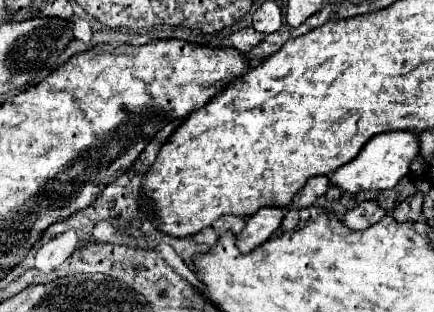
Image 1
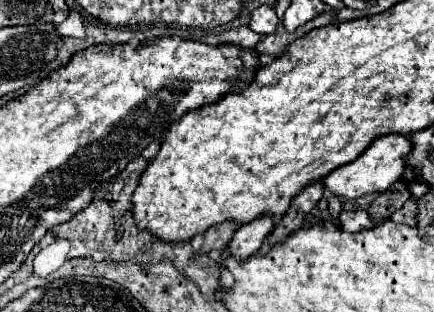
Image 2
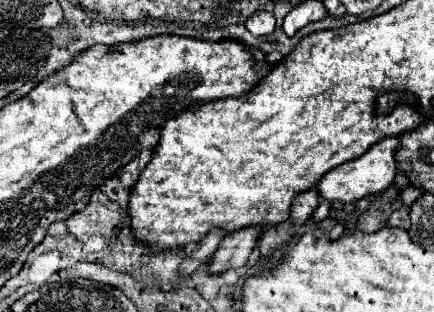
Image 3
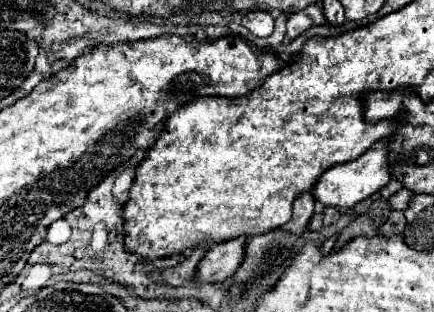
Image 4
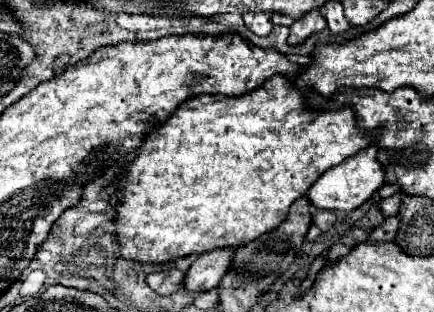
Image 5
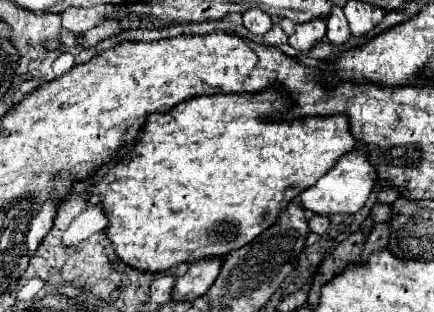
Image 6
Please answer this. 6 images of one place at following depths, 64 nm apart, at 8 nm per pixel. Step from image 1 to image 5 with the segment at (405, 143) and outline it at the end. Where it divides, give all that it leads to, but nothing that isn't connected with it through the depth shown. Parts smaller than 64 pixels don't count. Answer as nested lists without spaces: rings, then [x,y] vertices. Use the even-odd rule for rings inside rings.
[[[370,144],[356,156],[346,158],[342,164],[324,172],[324,176],[320,176],[320,180],[316,180],[316,184],[308,190],[308,200],[322,210],[350,212],[350,210],[358,208],[362,202],[366,202],[380,186],[384,186],[384,174],[386,172],[384,172],[382,164],[378,162],[378,146]]]

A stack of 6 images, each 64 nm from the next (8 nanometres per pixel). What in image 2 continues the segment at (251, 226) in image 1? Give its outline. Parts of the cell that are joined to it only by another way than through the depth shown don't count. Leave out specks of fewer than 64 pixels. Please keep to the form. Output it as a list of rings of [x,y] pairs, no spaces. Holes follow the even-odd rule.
[[[262,214],[256,220],[242,224],[232,240],[228,242],[228,250],[238,258],[244,260],[258,252],[266,240],[266,236],[274,230],[274,216],[272,214]]]

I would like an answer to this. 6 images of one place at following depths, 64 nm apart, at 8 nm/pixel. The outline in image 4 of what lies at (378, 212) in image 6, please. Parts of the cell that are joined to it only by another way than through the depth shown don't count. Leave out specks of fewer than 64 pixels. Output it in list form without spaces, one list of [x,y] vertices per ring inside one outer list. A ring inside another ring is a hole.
[[[402,188],[400,192],[396,192],[396,194],[390,198],[390,206],[392,206],[394,210],[404,210],[412,198],[414,198],[414,192],[408,190],[408,188]]]

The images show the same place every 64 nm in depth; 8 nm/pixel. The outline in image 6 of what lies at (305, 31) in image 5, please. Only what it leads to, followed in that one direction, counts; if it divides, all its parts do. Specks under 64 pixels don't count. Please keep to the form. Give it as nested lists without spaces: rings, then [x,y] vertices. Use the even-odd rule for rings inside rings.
[[[310,20],[308,24],[296,24],[296,30],[288,38],[288,44],[296,50],[308,50],[318,40],[322,40],[324,34],[326,34],[326,22],[324,20]]]

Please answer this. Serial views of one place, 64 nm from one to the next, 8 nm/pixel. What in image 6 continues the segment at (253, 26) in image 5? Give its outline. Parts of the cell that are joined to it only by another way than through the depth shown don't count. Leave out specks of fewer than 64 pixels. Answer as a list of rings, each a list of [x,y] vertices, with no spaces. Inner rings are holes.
[[[254,8],[254,10],[246,10],[242,14],[244,18],[244,26],[252,32],[252,34],[266,34],[272,28],[272,20],[268,14],[264,14],[262,10]]]

